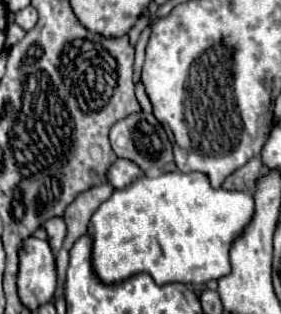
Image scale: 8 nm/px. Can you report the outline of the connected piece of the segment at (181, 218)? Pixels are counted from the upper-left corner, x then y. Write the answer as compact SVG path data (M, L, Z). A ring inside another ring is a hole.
M163 173L159 177L139 177L129 187L115 189L113 195L97 207L89 221L89 235L93 241L93 271L105 285L119 283L131 275L147 271L155 283L207 283L231 271L229 247L241 235L253 217L253 197L241 191L213 189L203 173Z

